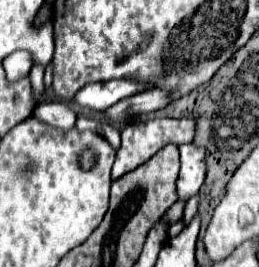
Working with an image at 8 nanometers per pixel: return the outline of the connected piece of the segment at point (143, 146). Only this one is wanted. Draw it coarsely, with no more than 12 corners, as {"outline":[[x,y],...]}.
{"outline":[[155,118],[121,132],[113,180],[167,144],[193,140],[189,118]]}

